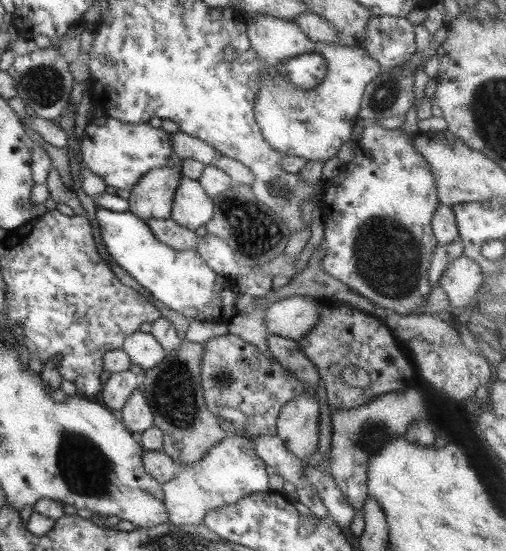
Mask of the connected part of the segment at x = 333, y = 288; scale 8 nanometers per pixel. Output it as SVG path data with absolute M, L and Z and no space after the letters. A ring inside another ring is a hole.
M320 246L314 250L306 267L299 272L288 285L269 291L264 297L257 297L253 308L261 306L263 302L271 305L277 300L285 299L291 295L318 298L324 301L334 301L353 306L365 314L375 315L375 302L360 296L347 284L335 279L332 275L320 268L320 261L324 257L325 249Z

